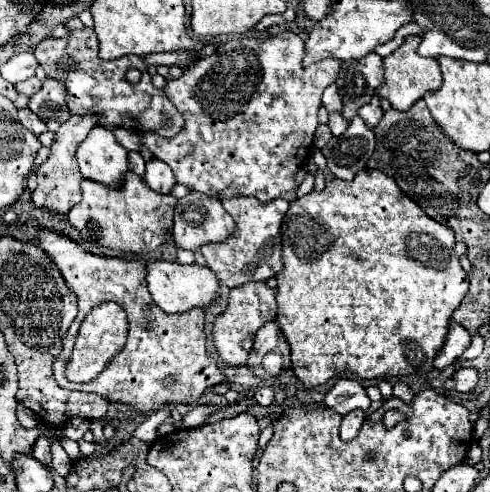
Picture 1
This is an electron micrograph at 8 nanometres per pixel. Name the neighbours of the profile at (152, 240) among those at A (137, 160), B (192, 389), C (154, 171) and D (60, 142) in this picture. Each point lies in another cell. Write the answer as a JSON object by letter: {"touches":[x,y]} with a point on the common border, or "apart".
{"A":{"touches":[136,173]},"B":{"touches":[121,255]},"C":{"touches":[154,189]},"D":{"touches":[81,197]}}

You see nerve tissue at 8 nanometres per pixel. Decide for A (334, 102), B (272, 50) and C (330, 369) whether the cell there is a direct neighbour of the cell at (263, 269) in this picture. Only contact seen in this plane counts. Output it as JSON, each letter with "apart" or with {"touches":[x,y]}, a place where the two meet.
{"A":"apart","B":{"touches":[258,199]},"C":{"touches":[281,240]}}

